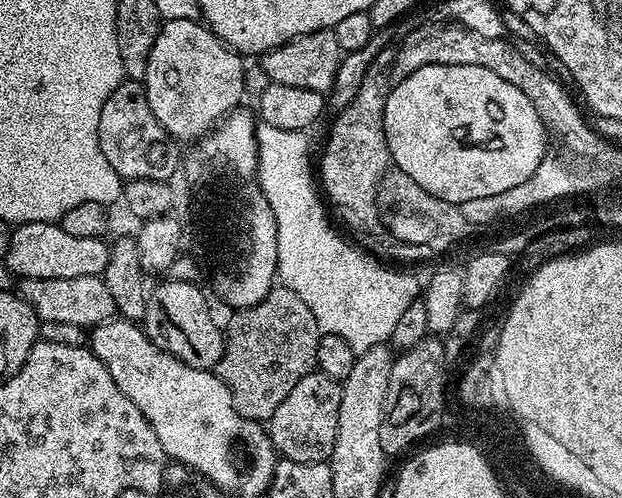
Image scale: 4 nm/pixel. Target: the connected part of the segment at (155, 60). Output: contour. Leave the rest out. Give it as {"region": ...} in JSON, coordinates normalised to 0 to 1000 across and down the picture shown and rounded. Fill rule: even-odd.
{"region":[[[264,40],[249,90],[243,90],[230,161],[243,227],[280,281],[322,281],[386,209],[381,205],[394,183],[394,135],[387,124],[389,112],[363,94],[328,44]]]}

